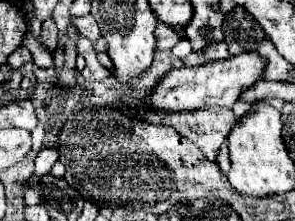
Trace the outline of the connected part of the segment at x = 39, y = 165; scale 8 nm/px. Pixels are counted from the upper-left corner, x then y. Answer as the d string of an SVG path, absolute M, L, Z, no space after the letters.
M42 149L36 157L34 173L50 173L50 169L56 161L58 161L58 151L56 149Z

